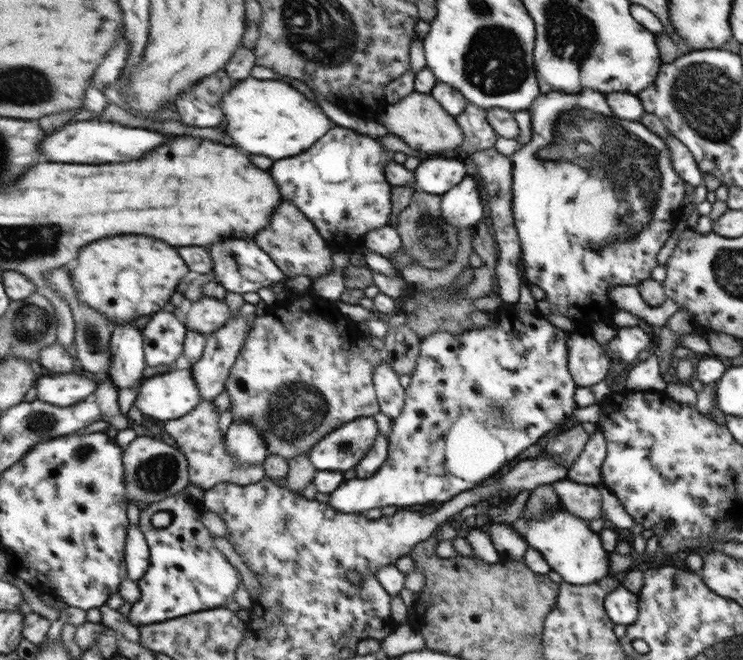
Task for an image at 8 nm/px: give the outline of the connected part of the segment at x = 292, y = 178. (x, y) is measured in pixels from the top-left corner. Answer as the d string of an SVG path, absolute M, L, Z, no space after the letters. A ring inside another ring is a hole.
M332 126L311 150L293 158L275 160L271 166L271 174L275 174L275 182L283 190L283 199L294 203L314 223L331 250L352 252L356 246L363 245L366 233L391 221L391 186L386 181L385 166L393 152L379 146L368 136Z

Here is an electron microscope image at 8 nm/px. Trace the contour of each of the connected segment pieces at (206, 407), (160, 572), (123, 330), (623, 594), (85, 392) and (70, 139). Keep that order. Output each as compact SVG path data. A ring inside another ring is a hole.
M203 401L195 411L191 411L187 417L164 422L164 430L186 454L190 468L190 483L203 488L206 492L216 485L223 483L241 484L249 486L262 482L266 478L264 464L240 465L236 458L228 451L226 436L221 434L219 428L219 412L217 404L213 401Z
M183 492L166 498L161 502L151 503L145 510L140 512L139 528L149 543L151 564L145 576L138 580L142 595L141 600L133 604L128 612L127 618L131 625L139 628L141 626L158 624L172 620L175 617L187 616L194 612L224 607L229 600L233 600L233 594L235 594L235 590L241 584L239 570L234 568L233 564L215 548L213 535L205 528L205 524L201 522L201 511L204 509L206 508L203 502L200 502L200 500L190 500ZM163 511L171 514L171 523L167 527L155 528L149 522L153 518L153 514Z
M134 320L128 323L119 323L113 328L111 340L111 369L107 375L119 390L124 388L140 388L144 383L143 372L147 368L144 352L143 331L135 326Z
M617 585L605 598L605 611L614 625L629 625L636 619L637 595Z
M63 374L59 376L46 375L38 380L36 384L39 390L39 398L43 402L49 402L55 406L74 406L78 402L83 402L97 391L98 385L95 380L81 376L81 374Z
M91 119L75 121L55 134L49 134L47 142L43 142L43 154L51 162L93 162L93 164L107 164L107 162L127 162L139 160L151 150L159 148L169 140L167 134L155 132L141 127L127 127L107 120Z

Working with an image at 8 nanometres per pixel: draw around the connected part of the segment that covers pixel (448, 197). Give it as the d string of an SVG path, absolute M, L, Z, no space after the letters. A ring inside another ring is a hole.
M467 175L453 188L440 195L440 216L447 224L460 229L481 220L481 198L473 177Z

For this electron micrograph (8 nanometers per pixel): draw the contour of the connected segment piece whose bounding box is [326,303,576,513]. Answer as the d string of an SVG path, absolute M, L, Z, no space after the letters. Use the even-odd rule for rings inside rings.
M504 303L494 315L494 323L489 327L479 327L463 331L458 335L446 332L434 332L420 340L419 356L415 370L410 374L411 382L404 389L404 404L397 418L391 421L389 434L386 436L386 459L375 471L375 474L367 478L344 481L334 492L328 494L326 503L335 510L345 513L361 513L369 508L381 508L383 506L411 506L412 504L433 504L435 502L451 501L456 494L463 493L477 487L485 478L489 480L491 474L501 470L503 464L511 462L517 454L521 454L525 448L535 444L543 434L549 430L560 429L561 424L567 420L567 416L575 410L575 384L566 368L565 340L566 332L551 325L543 315L536 312L519 311L514 304Z

